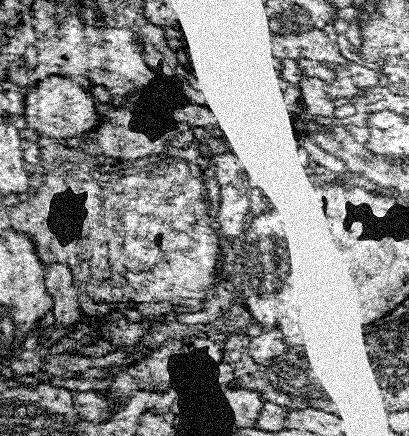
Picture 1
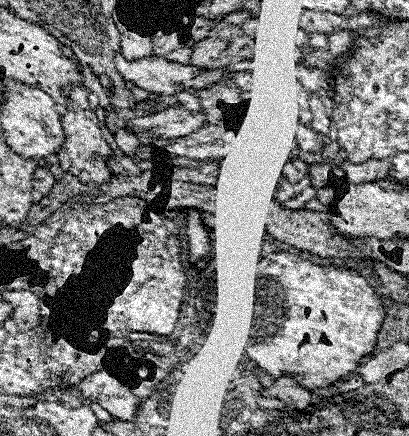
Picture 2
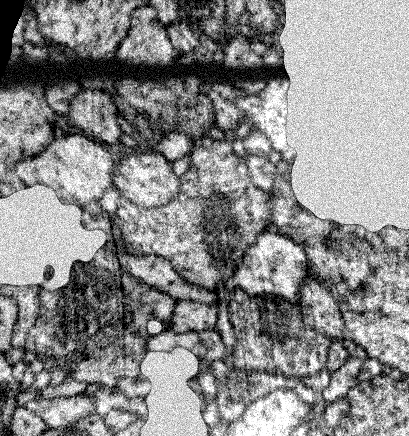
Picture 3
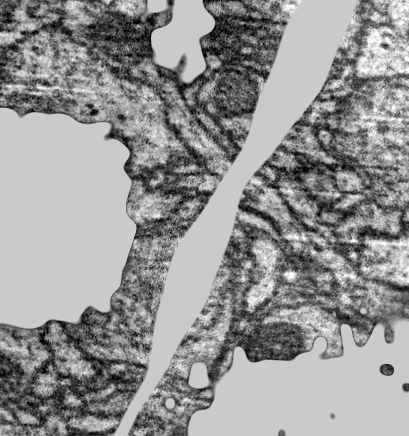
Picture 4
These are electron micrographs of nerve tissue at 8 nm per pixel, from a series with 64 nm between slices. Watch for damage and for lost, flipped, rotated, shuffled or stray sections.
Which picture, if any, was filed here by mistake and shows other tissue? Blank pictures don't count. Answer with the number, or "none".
3

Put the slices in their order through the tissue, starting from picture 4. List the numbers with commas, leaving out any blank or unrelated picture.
4, 1, 2

